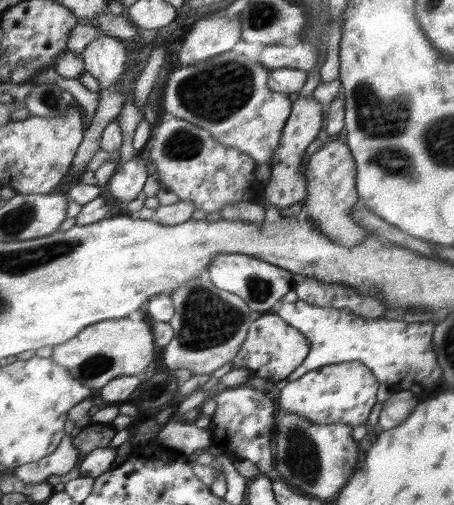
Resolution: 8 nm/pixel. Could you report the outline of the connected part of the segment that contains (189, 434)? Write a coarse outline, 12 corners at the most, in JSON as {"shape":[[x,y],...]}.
{"shape":[[194,421],[169,422],[156,439],[189,456],[212,449],[213,434]]}

